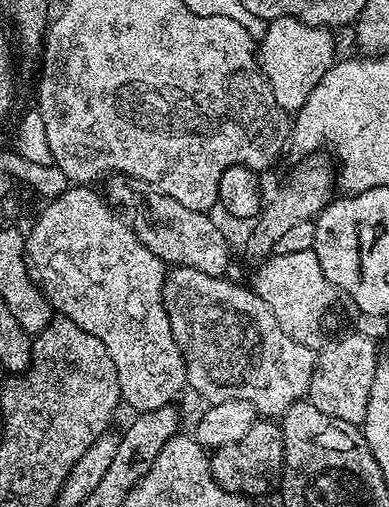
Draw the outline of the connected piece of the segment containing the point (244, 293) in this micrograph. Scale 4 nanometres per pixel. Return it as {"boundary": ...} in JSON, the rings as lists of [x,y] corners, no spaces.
{"boundary":[[[173,265],[164,276],[164,311],[169,314],[170,330],[173,333],[173,339],[177,342],[181,355],[185,362],[185,376],[187,385],[193,391],[201,395],[205,403],[213,404],[215,402],[226,400],[248,400],[252,402],[257,415],[260,416],[283,416],[295,402],[301,401],[307,395],[310,388],[312,373],[316,367],[317,351],[306,348],[298,344],[298,340],[290,340],[286,332],[278,324],[274,312],[266,308],[266,300],[262,300],[247,285],[235,286],[232,282],[227,282],[227,277],[214,277],[207,275],[206,272],[200,272],[198,268],[186,267],[183,265]]]}

